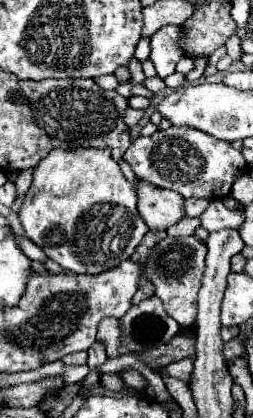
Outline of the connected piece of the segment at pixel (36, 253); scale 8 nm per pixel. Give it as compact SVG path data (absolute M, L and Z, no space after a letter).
M16 236L16 242L20 242L20 246L22 246L22 250L32 258L32 260L38 260L38 262L46 262L48 258L46 258L46 254L32 242L32 240L28 240L28 238L20 238L20 236Z

